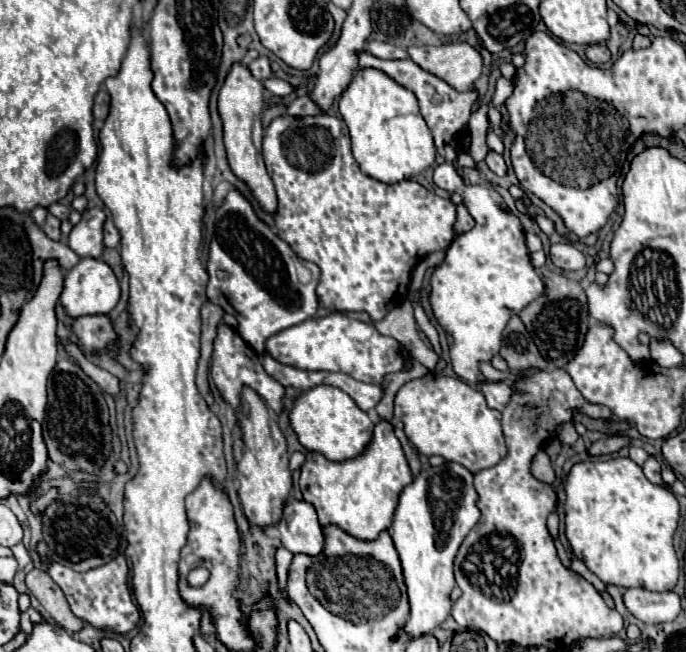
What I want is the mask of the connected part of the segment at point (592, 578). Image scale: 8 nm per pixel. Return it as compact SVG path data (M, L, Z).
M573 560L571 570L573 570L575 574L583 576L585 580L589 580L589 582L591 582L591 584L593 584L593 586L599 590L599 592L603 592L603 590L605 590L605 584L603 584L603 582L601 582L601 580L599 580L599 578L597 578L597 576L595 576L595 574L593 574L593 572L591 572L591 570L589 570L589 568L587 568L587 566L581 562L581 560Z

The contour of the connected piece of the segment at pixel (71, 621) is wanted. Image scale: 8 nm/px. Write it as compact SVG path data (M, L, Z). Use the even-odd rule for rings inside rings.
M33 568L27 576L25 576L25 584L29 588L29 592L41 602L41 606L45 608L45 612L59 624L63 626L67 632L77 634L83 628L81 618L77 618L71 610L69 604L65 602L65 594L61 594L61 588L49 578L49 574L45 570Z

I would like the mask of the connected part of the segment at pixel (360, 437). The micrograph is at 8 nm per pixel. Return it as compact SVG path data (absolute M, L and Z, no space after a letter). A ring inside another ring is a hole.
M327 384L303 392L297 398L289 420L299 436L299 442L307 450L319 452L333 462L343 462L345 458L355 458L357 454L363 454L369 446L369 438L373 438L373 426L375 426L373 420L367 416L367 412L363 412L353 402L351 396Z

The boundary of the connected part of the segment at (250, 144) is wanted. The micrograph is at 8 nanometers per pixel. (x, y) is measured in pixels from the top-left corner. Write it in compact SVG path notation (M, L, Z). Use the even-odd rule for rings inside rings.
M235 64L219 92L219 114L223 120L223 138L225 138L229 168L239 180L243 180L249 186L251 196L259 202L259 206L271 216L275 216L277 214L277 194L275 194L273 180L269 178L265 170L263 154L261 154L261 136L263 136L261 114L265 108L263 92L265 92L263 82L255 80L245 66Z

